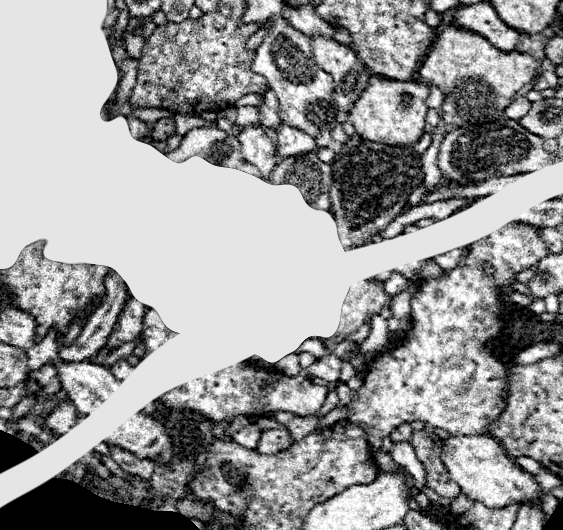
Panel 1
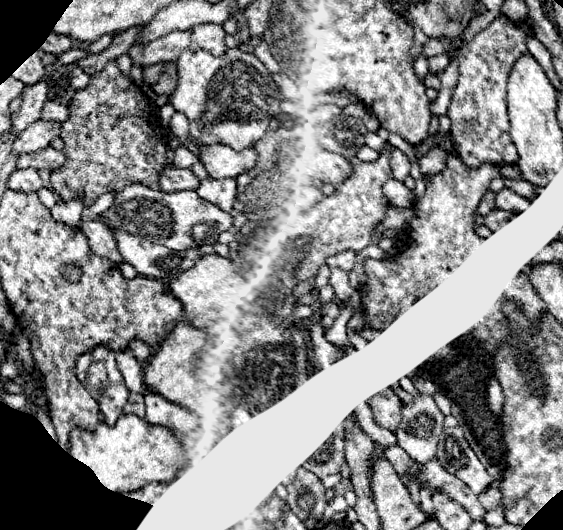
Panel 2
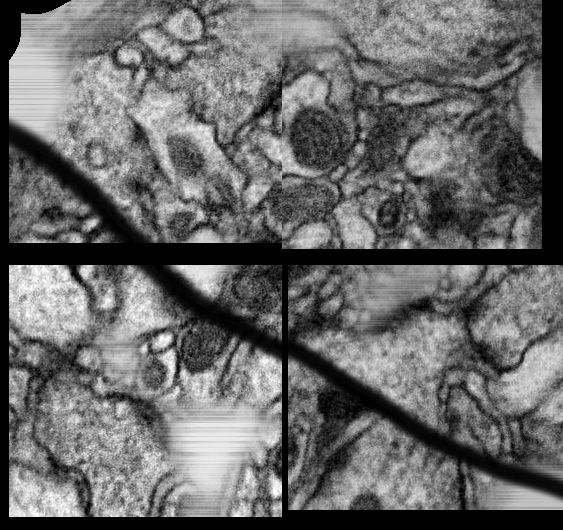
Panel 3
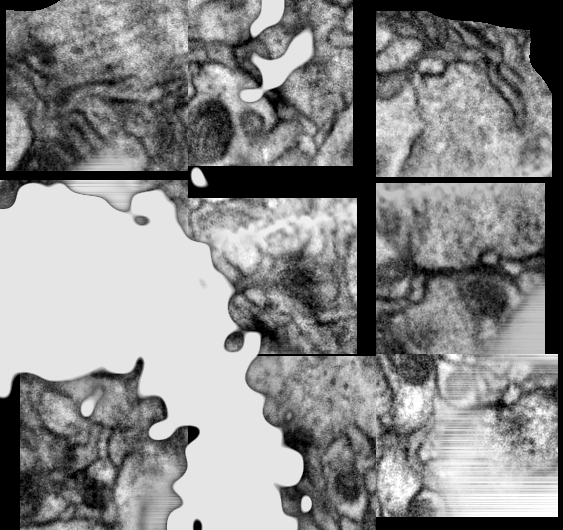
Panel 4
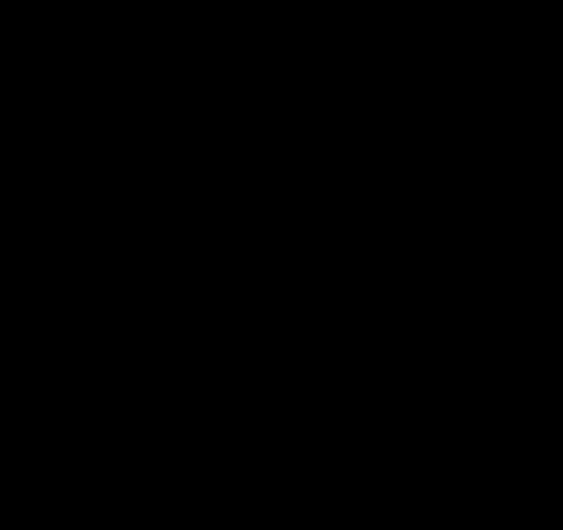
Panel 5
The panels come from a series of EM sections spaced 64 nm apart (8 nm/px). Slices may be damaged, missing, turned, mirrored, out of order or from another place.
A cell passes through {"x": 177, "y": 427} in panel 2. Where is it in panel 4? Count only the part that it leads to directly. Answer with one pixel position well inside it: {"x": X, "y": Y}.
{"x": 491, "y": 294}

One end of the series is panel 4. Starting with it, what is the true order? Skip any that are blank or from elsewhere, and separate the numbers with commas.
4, 3, 1, 2

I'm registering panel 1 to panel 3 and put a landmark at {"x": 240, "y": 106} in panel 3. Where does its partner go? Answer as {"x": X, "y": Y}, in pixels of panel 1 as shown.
{"x": 227, "y": 85}

